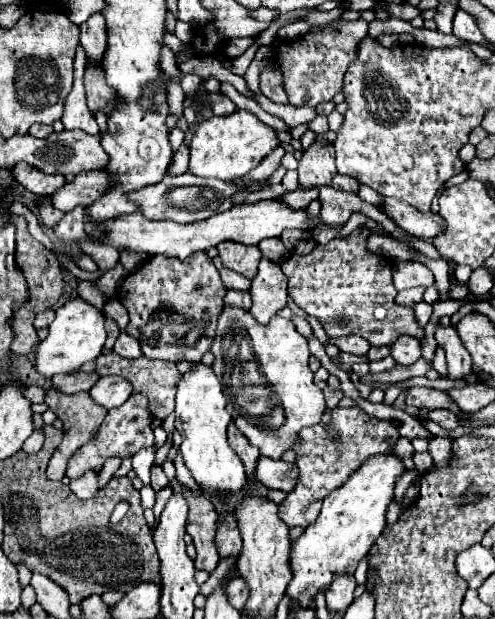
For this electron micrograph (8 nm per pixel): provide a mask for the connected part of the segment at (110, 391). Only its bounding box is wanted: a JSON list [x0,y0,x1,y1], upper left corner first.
[89,376,131,410]

